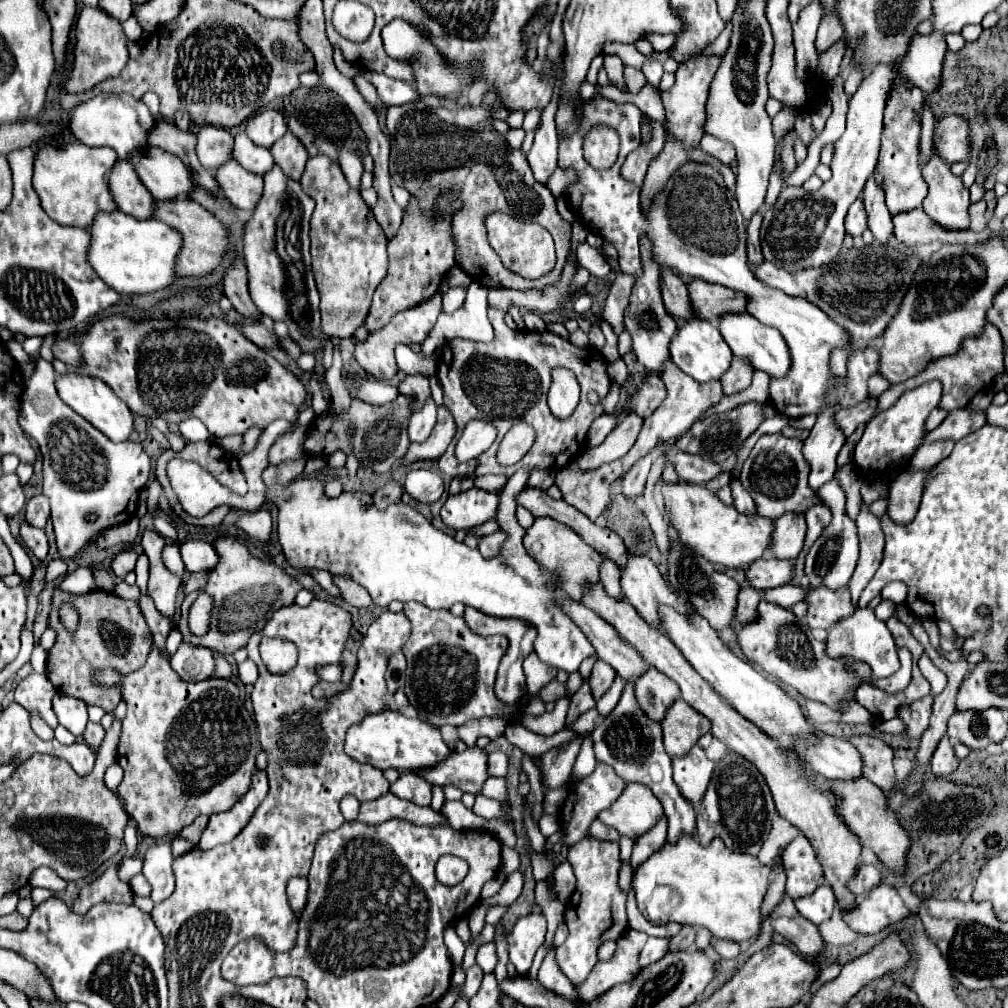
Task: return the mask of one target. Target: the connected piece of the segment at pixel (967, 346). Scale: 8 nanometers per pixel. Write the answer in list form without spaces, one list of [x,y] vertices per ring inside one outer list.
[[[987,324],[985,330],[983,330],[983,336],[965,340],[963,346],[959,348],[959,352],[955,352],[951,356],[945,356],[943,360],[935,360],[935,364],[929,364],[919,376],[915,376],[911,380],[905,380],[905,382],[899,382],[899,384],[893,384],[889,390],[885,390],[879,396],[879,410],[887,410],[889,406],[893,406],[895,400],[901,396],[901,392],[917,388],[923,382],[929,382],[929,380],[935,380],[935,378],[943,382],[943,398],[941,398],[939,406],[947,408],[947,410],[965,408],[977,392],[991,386],[993,380],[997,376],[1001,376],[1003,372],[1005,372],[1005,368],[1003,368],[1003,340],[999,336],[999,330],[993,324]]]

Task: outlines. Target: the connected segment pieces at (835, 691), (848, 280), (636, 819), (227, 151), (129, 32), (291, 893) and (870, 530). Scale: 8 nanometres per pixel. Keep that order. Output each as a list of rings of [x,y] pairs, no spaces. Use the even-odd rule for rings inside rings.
[[[761,600],[757,610],[759,618],[737,632],[743,654],[749,658],[749,662],[757,664],[761,670],[771,674],[779,682],[793,686],[801,696],[809,700],[823,702],[829,708],[843,712],[851,704],[853,690],[857,684],[861,684],[861,680],[863,684],[871,684],[883,692],[901,692],[911,682],[911,652],[907,652],[907,648],[898,649],[901,668],[889,678],[875,680],[871,668],[865,662],[845,656],[831,658],[825,652],[825,642],[815,640],[811,630],[799,618],[795,618],[789,608],[781,608],[777,604]]]
[[[873,242],[865,246],[851,262],[841,258],[825,264],[823,268],[805,268],[797,272],[787,272],[771,262],[763,262],[759,268],[755,268],[755,276],[789,296],[819,304],[819,308],[823,308],[823,312],[827,312],[835,324],[843,326],[849,336],[849,348],[835,348],[831,354],[831,380],[839,382],[843,376],[847,376],[847,360],[851,352],[855,352],[855,348],[867,348],[887,328],[899,304],[903,302],[903,296],[907,294],[907,286],[913,280],[915,268],[921,264],[923,260],[917,256],[907,256],[897,248],[885,248],[879,242]],[[903,262],[911,262],[911,266]]]
[[[627,784],[615,804],[599,812],[597,818],[603,824],[615,826],[621,835],[635,840],[639,834],[649,830],[659,816],[663,816],[663,808],[653,792],[641,784]]]
[[[203,126],[197,132],[197,156],[209,170],[219,168],[231,158],[233,134],[219,126]]]
[[[133,16],[125,24],[121,24],[121,26],[123,26],[123,32],[125,32],[125,36],[129,40],[139,40],[143,36],[143,30],[141,30],[141,26],[137,24],[137,20]]]
[[[291,878],[287,882],[287,898],[289,898],[289,906],[295,914],[303,912],[303,908],[307,906],[307,892],[309,892],[309,884],[305,878]]]
[[[861,504],[861,514],[857,516],[857,530],[859,530],[859,542],[861,542],[861,556],[859,556],[855,574],[849,582],[853,608],[857,608],[863,588],[877,572],[883,556],[883,532],[879,526],[879,518],[869,514],[867,504]]]

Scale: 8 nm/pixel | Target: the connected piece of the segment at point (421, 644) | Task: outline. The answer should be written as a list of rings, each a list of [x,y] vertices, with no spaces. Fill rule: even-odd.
[[[411,602],[405,604],[403,612],[413,626],[409,640],[403,644],[407,658],[407,682],[403,690],[419,714],[425,714],[435,726],[463,726],[469,720],[519,712],[519,702],[507,704],[495,694],[497,666],[509,644],[505,636],[479,636],[467,628],[463,616],[453,616],[449,610],[431,610]]]

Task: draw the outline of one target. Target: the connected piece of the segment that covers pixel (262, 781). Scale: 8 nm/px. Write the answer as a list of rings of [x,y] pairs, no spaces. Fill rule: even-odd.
[[[257,770],[253,774],[253,782],[251,782],[249,792],[231,810],[221,812],[221,814],[213,814],[209,818],[209,824],[203,830],[201,840],[199,840],[199,848],[201,850],[211,850],[219,844],[231,842],[247,826],[247,822],[251,820],[251,816],[259,808],[261,800],[265,798],[267,790],[269,790],[267,772]]]

